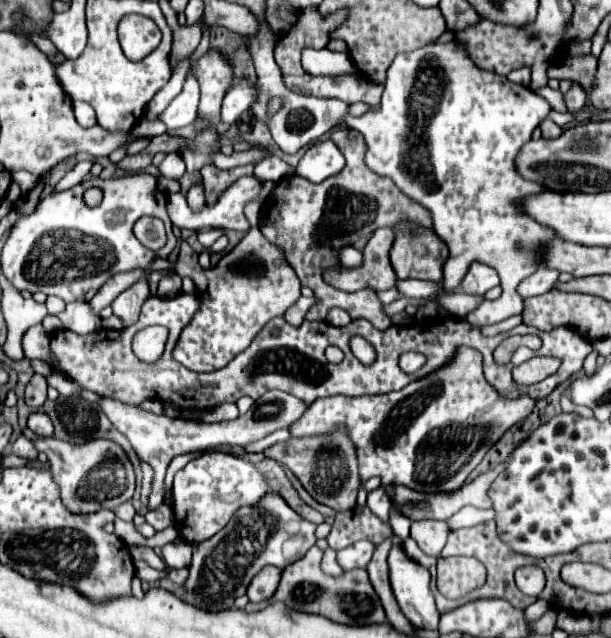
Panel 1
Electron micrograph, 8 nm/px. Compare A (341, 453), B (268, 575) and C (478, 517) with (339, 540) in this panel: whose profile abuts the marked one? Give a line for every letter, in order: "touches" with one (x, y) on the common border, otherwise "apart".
A: touches (346, 509)
B: apart
C: apart

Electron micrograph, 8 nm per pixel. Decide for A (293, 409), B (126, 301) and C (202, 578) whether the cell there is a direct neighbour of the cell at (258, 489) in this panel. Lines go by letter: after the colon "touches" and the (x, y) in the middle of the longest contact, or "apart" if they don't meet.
A: touches (218, 449)
B: apart
C: touches (230, 519)

